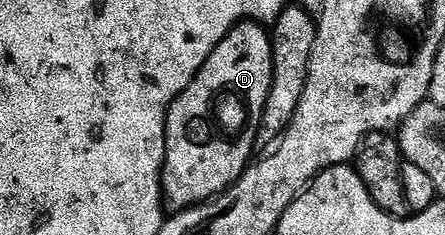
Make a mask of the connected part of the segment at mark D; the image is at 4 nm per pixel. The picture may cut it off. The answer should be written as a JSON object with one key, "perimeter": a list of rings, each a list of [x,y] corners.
{"perimeter":[[[242,21],[214,48],[212,55],[208,55],[204,67],[200,67],[200,71],[194,76],[192,83],[188,83],[188,87],[184,87],[184,91],[174,100],[172,107],[168,111],[168,119],[166,120],[166,158],[162,164],[162,196],[169,208],[171,205],[171,210],[181,211],[190,209],[193,205],[201,205],[217,197],[218,194],[223,193],[225,189],[229,189],[231,185],[236,184],[241,179],[242,172],[246,170],[246,166],[250,164],[255,156],[254,145],[256,146],[258,141],[258,124],[262,118],[264,103],[268,99],[268,91],[271,87],[272,43],[270,42],[270,33],[267,26],[257,21]]]}

